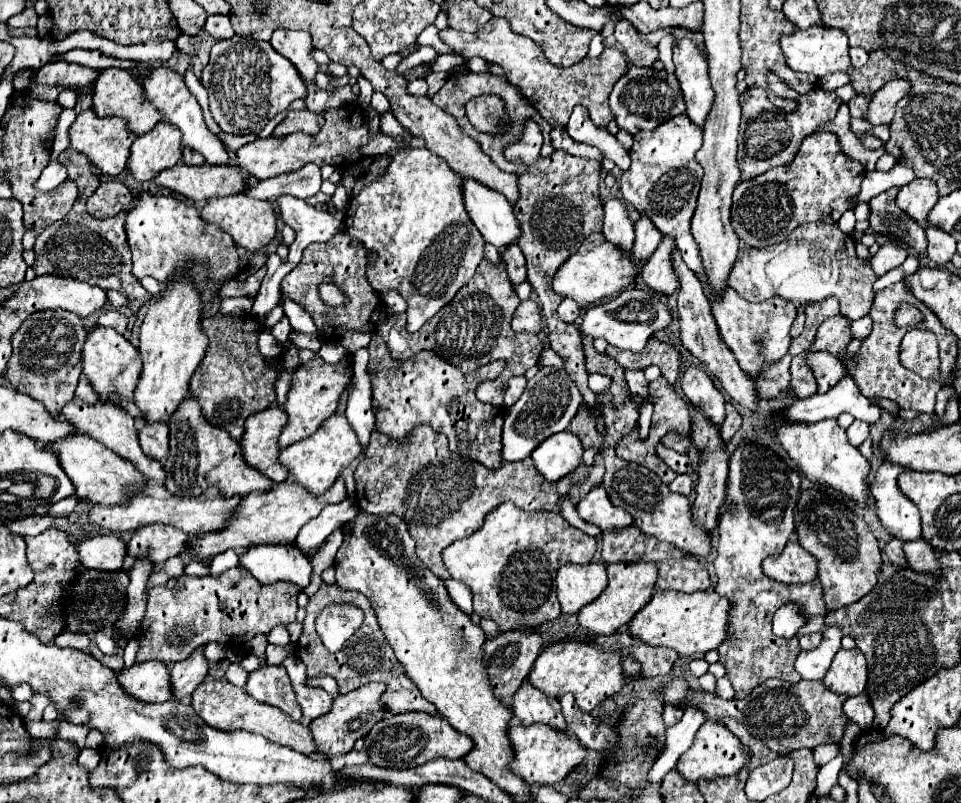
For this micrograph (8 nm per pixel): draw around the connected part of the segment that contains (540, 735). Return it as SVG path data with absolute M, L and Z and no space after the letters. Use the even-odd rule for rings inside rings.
M531 724L531 726L511 726L507 730L507 736L511 740L513 746L513 760L509 764L509 768L527 784L555 784L559 780L563 780L569 770L577 764L581 764L583 756L585 756L585 748L581 746L581 742L571 736L571 734L563 734L563 732L555 732L553 728L547 728L545 724Z

